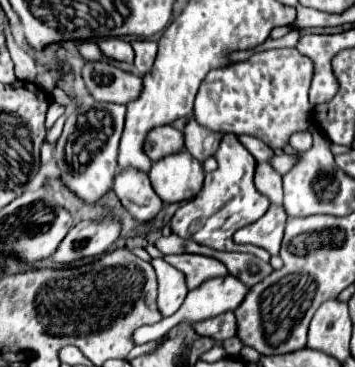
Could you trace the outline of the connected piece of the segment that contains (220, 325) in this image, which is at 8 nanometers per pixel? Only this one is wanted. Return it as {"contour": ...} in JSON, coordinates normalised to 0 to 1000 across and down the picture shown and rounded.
{"contour":[[[625,853],[614,864],[563,875],[552,886],[541,886],[552,896],[558,913],[580,913],[597,918],[603,929],[637,929],[648,918],[665,918],[670,891],[665,891],[665,864],[659,853]]]}

